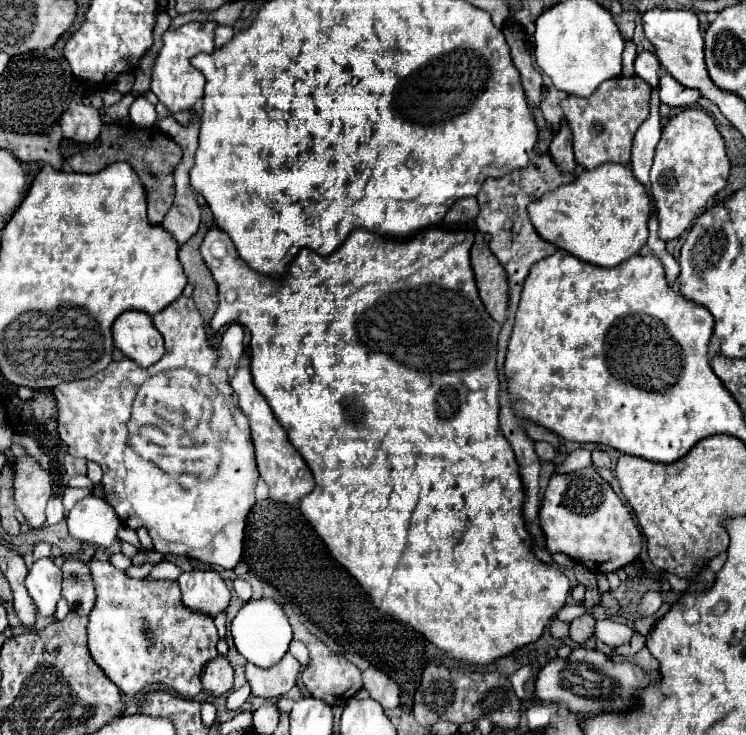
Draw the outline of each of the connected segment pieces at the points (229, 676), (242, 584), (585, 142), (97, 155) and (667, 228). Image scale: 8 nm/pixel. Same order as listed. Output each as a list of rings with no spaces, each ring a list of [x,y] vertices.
[[[216,656],[212,662],[204,666],[202,672],[202,690],[210,696],[222,696],[232,690],[234,670],[224,656]]]
[[[236,578],[236,580],[234,580],[234,592],[236,592],[236,596],[238,596],[242,602],[248,602],[250,596],[252,596],[250,584],[248,584],[246,580],[242,580],[242,578]]]
[[[618,76],[602,82],[588,98],[568,96],[562,102],[562,110],[572,128],[576,162],[586,170],[592,170],[604,162],[630,164],[634,134],[650,112],[650,92],[652,88],[642,78]]]
[[[108,124],[102,128],[100,144],[96,148],[86,150],[84,154],[76,154],[68,158],[68,164],[72,170],[86,172],[86,174],[96,174],[114,162],[132,164],[134,172],[138,172],[138,178],[146,190],[150,224],[160,226],[174,202],[174,170],[180,160],[182,160],[182,148],[172,138],[166,138],[160,130],[156,128],[146,130],[134,124]]]
[[[684,108],[680,114],[672,116],[662,130],[654,164],[650,168],[652,194],[660,220],[660,238],[674,240],[682,236],[706,210],[708,200],[726,186],[728,172],[730,160],[724,150],[724,140],[710,114],[696,108]]]

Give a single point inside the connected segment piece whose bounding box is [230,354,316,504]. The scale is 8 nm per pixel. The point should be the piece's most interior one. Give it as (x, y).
(288, 477)

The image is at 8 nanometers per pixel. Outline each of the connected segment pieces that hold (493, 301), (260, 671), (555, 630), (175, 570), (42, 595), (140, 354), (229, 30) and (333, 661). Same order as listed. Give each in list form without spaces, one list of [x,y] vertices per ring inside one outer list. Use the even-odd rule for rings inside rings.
[[[480,234],[472,246],[470,260],[476,274],[478,292],[488,314],[498,322],[504,322],[508,316],[508,276]]]
[[[286,654],[272,668],[258,668],[254,664],[246,664],[246,680],[250,682],[252,694],[260,698],[276,698],[284,696],[294,684],[300,672],[300,664],[292,654]]]
[[[558,619],[552,620],[550,624],[551,635],[558,640],[565,639],[569,634],[570,623],[562,622]]]
[[[164,560],[160,564],[153,567],[151,572],[145,577],[147,580],[159,580],[159,579],[169,579],[177,580],[180,574],[182,573],[181,569],[169,562]]]
[[[52,558],[36,560],[28,570],[24,584],[42,618],[50,618],[56,612],[56,602],[60,600],[60,582],[62,572]]]
[[[122,312],[112,326],[112,334],[116,348],[142,368],[156,364],[164,354],[164,340],[146,312]]]
[[[218,24],[216,32],[214,32],[214,44],[216,46],[224,46],[224,42],[230,42],[234,36],[234,24]]]
[[[288,610],[288,618],[290,618],[290,626],[294,630],[294,640],[300,640],[302,644],[306,644],[306,648],[310,650],[310,666],[302,672],[302,680],[304,680],[304,686],[306,690],[314,696],[314,698],[320,698],[324,702],[328,702],[330,706],[334,704],[342,704],[346,700],[350,700],[360,688],[362,688],[362,676],[360,676],[360,670],[348,662],[344,656],[340,654],[334,654],[322,640],[318,640],[296,616],[294,610]]]

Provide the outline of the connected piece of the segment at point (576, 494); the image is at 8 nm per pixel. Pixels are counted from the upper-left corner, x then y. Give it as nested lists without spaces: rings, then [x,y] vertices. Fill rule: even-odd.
[[[588,468],[588,478],[582,474],[582,470],[570,474],[552,474],[544,492],[544,500],[540,504],[540,526],[546,536],[546,546],[552,554],[562,552],[596,574],[610,574],[624,568],[626,564],[634,562],[642,550],[642,536],[636,528],[630,510],[616,496],[612,486],[602,480],[596,468]]]

